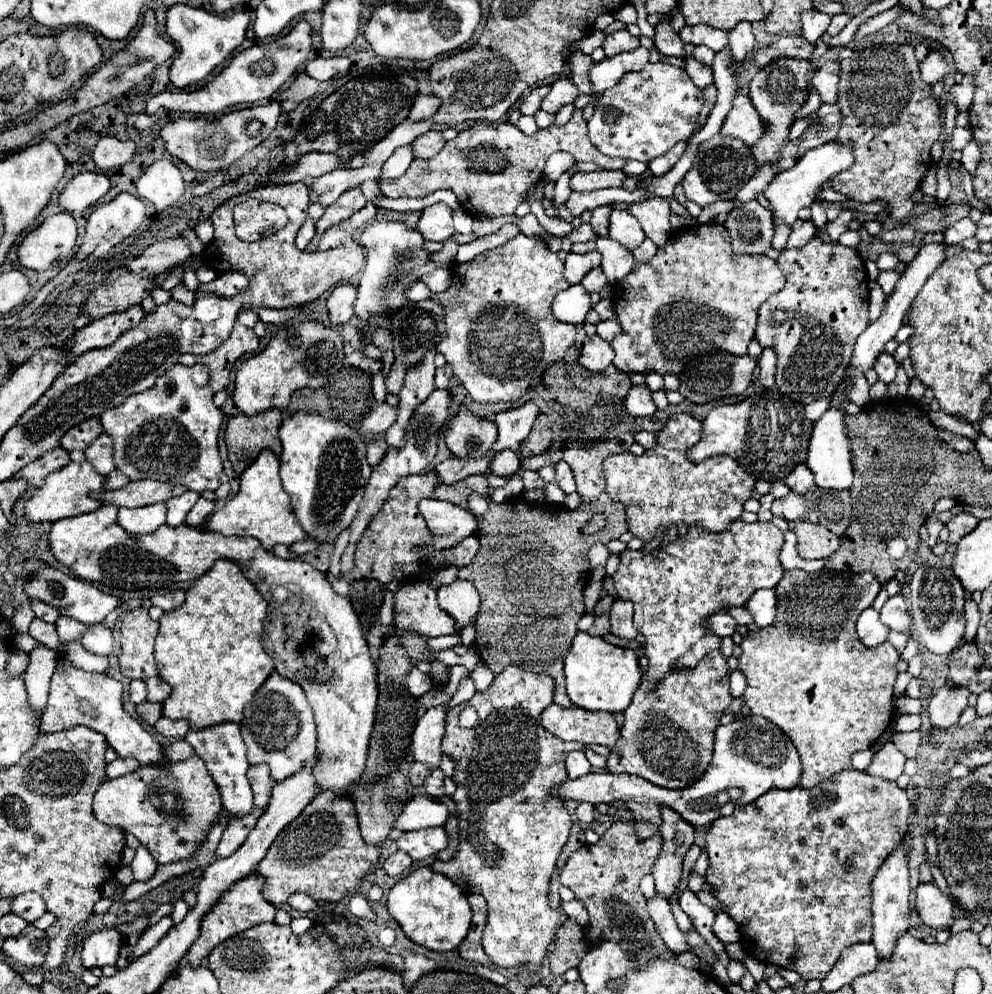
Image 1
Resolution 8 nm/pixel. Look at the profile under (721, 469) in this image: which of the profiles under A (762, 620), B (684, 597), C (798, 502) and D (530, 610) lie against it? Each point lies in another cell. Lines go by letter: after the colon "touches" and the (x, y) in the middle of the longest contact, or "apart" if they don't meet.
A: apart
B: touches (712, 531)
C: apart
D: touches (621, 506)

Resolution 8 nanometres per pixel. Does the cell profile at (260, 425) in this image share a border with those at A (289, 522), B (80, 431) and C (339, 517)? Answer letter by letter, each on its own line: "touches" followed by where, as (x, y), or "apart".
A: touches (258, 454)
B: apart
C: touches (278, 436)

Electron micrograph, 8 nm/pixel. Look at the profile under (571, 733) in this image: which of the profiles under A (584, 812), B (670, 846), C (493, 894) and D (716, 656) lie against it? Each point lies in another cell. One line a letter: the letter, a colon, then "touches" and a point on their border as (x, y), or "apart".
A: apart
B: apart
C: touches (553, 733)
D: touches (618, 738)

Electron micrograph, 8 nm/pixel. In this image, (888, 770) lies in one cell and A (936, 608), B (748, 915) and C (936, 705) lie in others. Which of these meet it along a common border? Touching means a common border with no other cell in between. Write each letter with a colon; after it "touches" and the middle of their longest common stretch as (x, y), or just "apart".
A: apart
B: touches (879, 775)
C: apart

